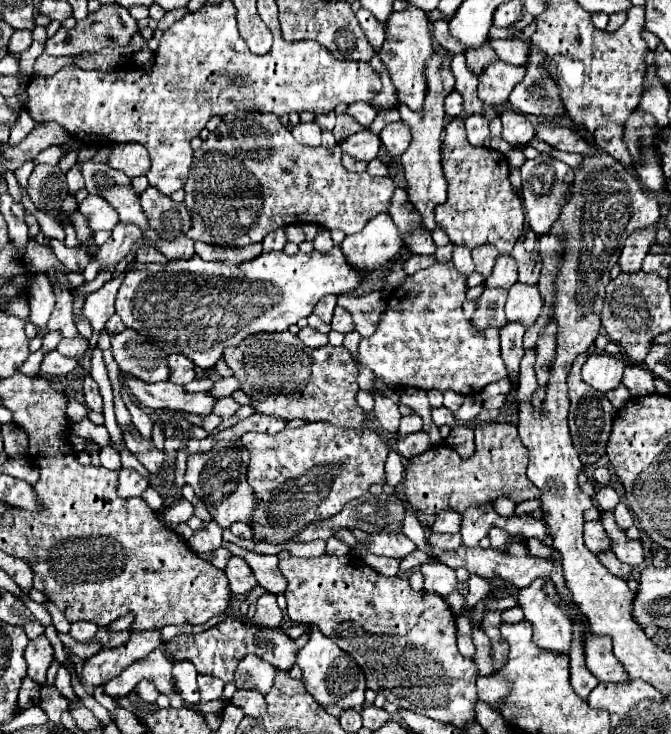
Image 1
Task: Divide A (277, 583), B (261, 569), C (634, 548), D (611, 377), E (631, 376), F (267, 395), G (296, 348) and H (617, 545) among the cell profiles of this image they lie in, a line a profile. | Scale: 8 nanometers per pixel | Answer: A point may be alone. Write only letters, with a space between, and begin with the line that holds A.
A B
C H
D
E
F G

